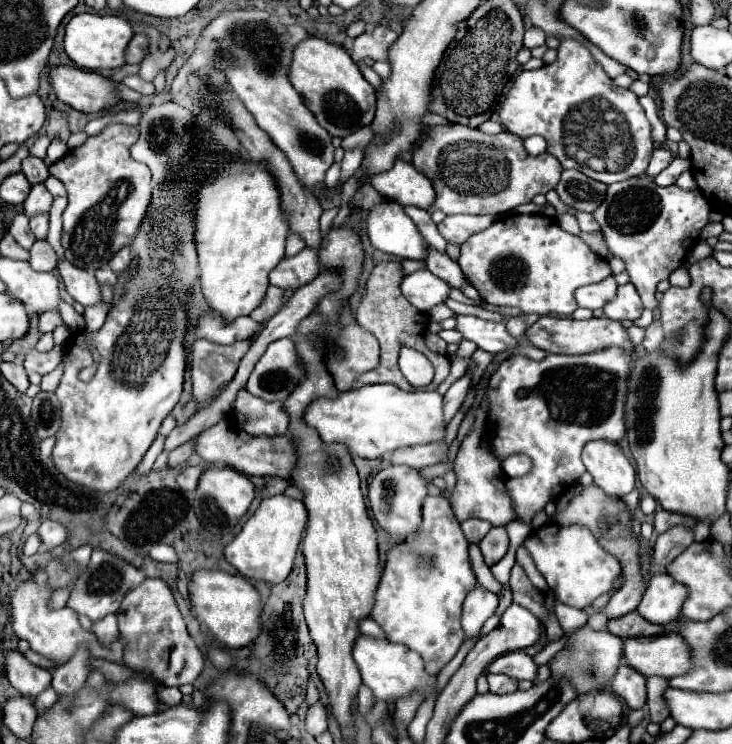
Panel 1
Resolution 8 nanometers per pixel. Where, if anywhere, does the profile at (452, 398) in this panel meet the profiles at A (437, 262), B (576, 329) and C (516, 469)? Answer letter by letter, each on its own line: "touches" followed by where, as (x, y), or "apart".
A: apart
B: apart
C: apart

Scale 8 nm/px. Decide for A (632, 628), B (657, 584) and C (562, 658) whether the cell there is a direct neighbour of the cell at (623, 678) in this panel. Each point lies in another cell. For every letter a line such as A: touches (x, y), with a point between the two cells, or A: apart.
A: apart
B: apart
C: touches (613, 677)

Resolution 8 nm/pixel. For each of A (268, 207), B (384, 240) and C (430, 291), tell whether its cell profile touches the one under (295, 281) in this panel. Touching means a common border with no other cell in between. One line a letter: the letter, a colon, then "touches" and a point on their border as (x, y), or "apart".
A: touches (272, 269)
B: apart
C: apart

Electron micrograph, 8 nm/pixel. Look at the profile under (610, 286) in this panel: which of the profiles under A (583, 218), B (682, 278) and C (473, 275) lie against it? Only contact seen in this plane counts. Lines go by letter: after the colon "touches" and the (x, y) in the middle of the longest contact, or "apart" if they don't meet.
A: apart
B: apart
C: touches (585, 285)

